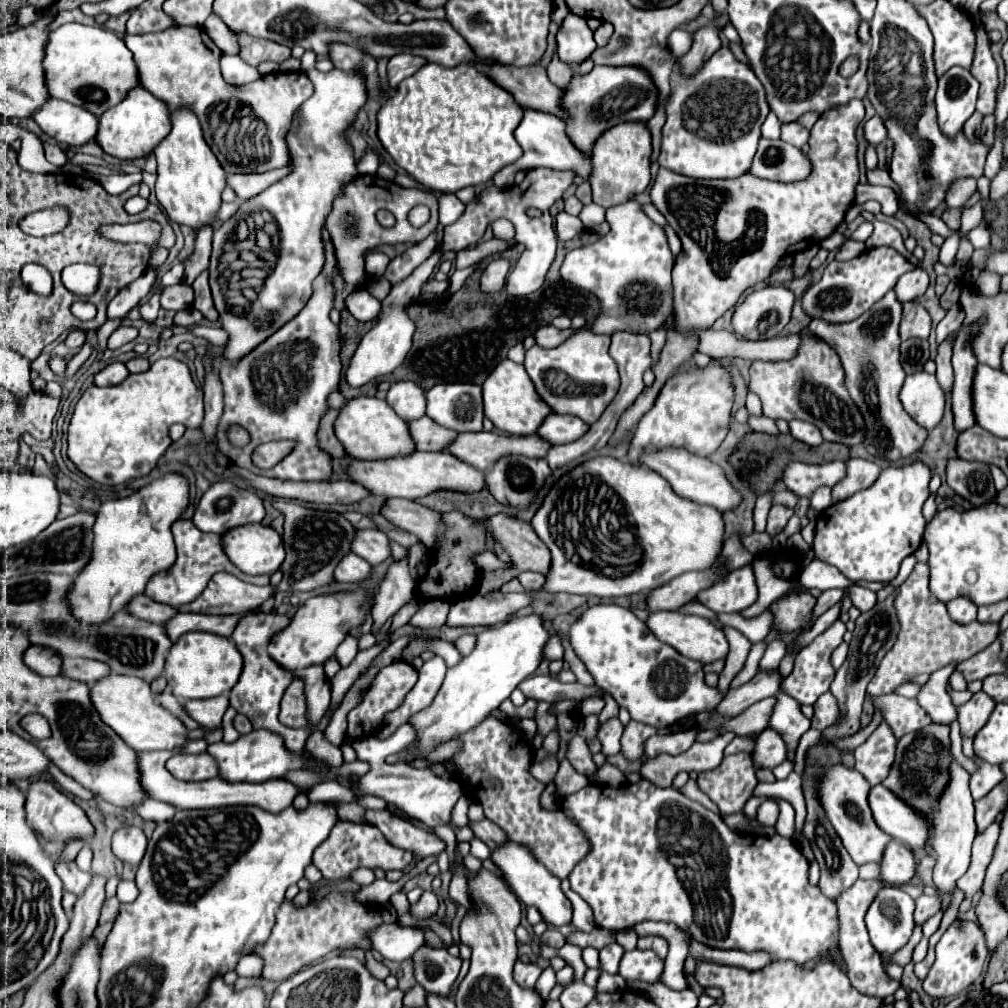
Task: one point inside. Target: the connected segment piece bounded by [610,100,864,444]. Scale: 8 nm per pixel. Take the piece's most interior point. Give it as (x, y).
(726, 248)

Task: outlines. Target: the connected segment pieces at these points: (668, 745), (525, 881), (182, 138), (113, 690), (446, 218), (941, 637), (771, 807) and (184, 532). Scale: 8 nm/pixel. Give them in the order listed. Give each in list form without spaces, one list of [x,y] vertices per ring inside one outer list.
[[[694,726],[694,728],[688,728],[688,730],[680,730],[680,732],[670,732],[670,734],[654,734],[646,746],[644,746],[644,752],[648,758],[654,758],[658,754],[670,754],[678,755],[682,752],[686,752],[694,742],[696,742],[696,736],[698,732],[702,730],[702,726]]]
[[[508,840],[506,846],[498,846],[492,854],[490,860],[494,862],[494,866],[502,872],[502,878],[512,886],[514,892],[518,892],[518,898],[526,904],[526,906],[534,906],[540,910],[540,914],[544,916],[544,920],[548,924],[554,926],[564,926],[572,922],[572,904],[570,900],[564,896],[564,892],[560,890],[560,880],[546,868],[542,866],[542,862],[536,860],[536,856],[532,856],[532,852],[528,848],[524,848],[518,842]]]
[[[174,110],[170,114],[170,122],[170,134],[162,138],[152,152],[158,162],[156,198],[170,216],[170,220],[178,224],[186,224],[190,228],[214,224],[214,214],[218,212],[222,202],[220,194],[226,188],[226,172],[218,164],[218,158],[212,154],[208,144],[204,142],[200,122],[192,110]]]
[[[110,674],[98,680],[98,684],[90,686],[90,700],[96,712],[102,716],[102,722],[106,722],[106,726],[110,726],[130,748],[136,748],[136,752],[182,748],[188,754],[202,754],[208,748],[204,740],[186,738],[186,726],[182,724],[182,720],[154,700],[150,684],[146,684],[144,680],[138,680],[134,676]]]
[[[442,194],[440,196],[440,224],[448,226],[458,220],[464,212],[464,204],[456,198],[456,194]]]
[[[918,562],[906,582],[900,586],[900,592],[896,596],[896,610],[900,612],[902,630],[896,644],[890,652],[886,652],[878,666],[878,672],[868,684],[868,692],[874,696],[890,694],[912,674],[930,674],[946,664],[968,660],[970,656],[990,646],[1000,634],[1000,624],[982,624],[978,620],[974,620],[974,624],[954,624],[954,620],[950,620],[946,612],[946,604],[934,600],[928,582],[930,568],[926,562]]]
[[[766,800],[760,804],[758,808],[758,814],[756,814],[756,820],[762,824],[762,826],[774,826],[776,820],[780,816],[780,808],[774,800]]]
[[[178,520],[174,526],[172,526],[172,532],[174,532],[174,542],[176,542],[176,562],[172,564],[172,568],[168,568],[166,572],[158,572],[154,574],[148,584],[146,584],[146,594],[152,598],[152,600],[158,600],[158,602],[164,602],[164,604],[170,604],[170,606],[180,606],[180,604],[186,604],[186,602],[192,602],[194,596],[200,596],[204,586],[208,584],[208,580],[216,574],[216,572],[230,572],[234,574],[236,578],[244,580],[244,582],[250,582],[250,584],[256,584],[256,586],[268,586],[270,584],[270,576],[248,576],[244,572],[240,572],[230,560],[228,556],[224,554],[222,550],[222,542],[220,542],[220,536],[218,534],[206,534],[206,532],[200,532],[192,520]]]

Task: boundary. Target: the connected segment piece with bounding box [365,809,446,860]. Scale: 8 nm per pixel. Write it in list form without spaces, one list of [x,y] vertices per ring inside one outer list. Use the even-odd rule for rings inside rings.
[[[368,809],[365,818],[367,823],[376,826],[390,843],[412,852],[418,860],[438,856],[442,850],[446,850],[446,844],[438,836],[416,828],[386,809]]]

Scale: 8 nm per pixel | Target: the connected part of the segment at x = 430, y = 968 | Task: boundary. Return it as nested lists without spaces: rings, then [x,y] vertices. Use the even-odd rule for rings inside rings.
[[[422,946],[412,956],[414,978],[426,992],[448,996],[450,986],[458,978],[462,960],[448,954],[446,948]]]

